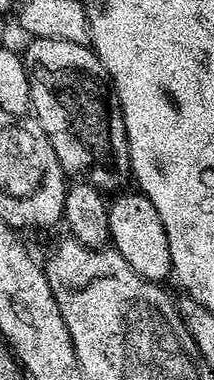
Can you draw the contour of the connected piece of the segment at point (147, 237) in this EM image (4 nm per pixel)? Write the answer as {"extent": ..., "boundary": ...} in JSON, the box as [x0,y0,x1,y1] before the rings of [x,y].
{"extent":[107,193,172,284],"boundary":[[[127,193],[116,194],[110,200],[107,208],[109,229],[111,230],[110,242],[113,244],[114,250],[119,251],[121,257],[125,257],[125,261],[129,265],[129,269],[133,269],[133,273],[137,273],[149,283],[162,284],[164,282],[162,279],[166,275],[168,278],[172,274],[172,270],[171,258],[169,257],[169,237],[165,237],[165,225],[161,225],[161,213],[157,213],[157,209],[153,209],[153,201],[149,201],[149,197],[145,197],[141,193],[123,194]]]}

